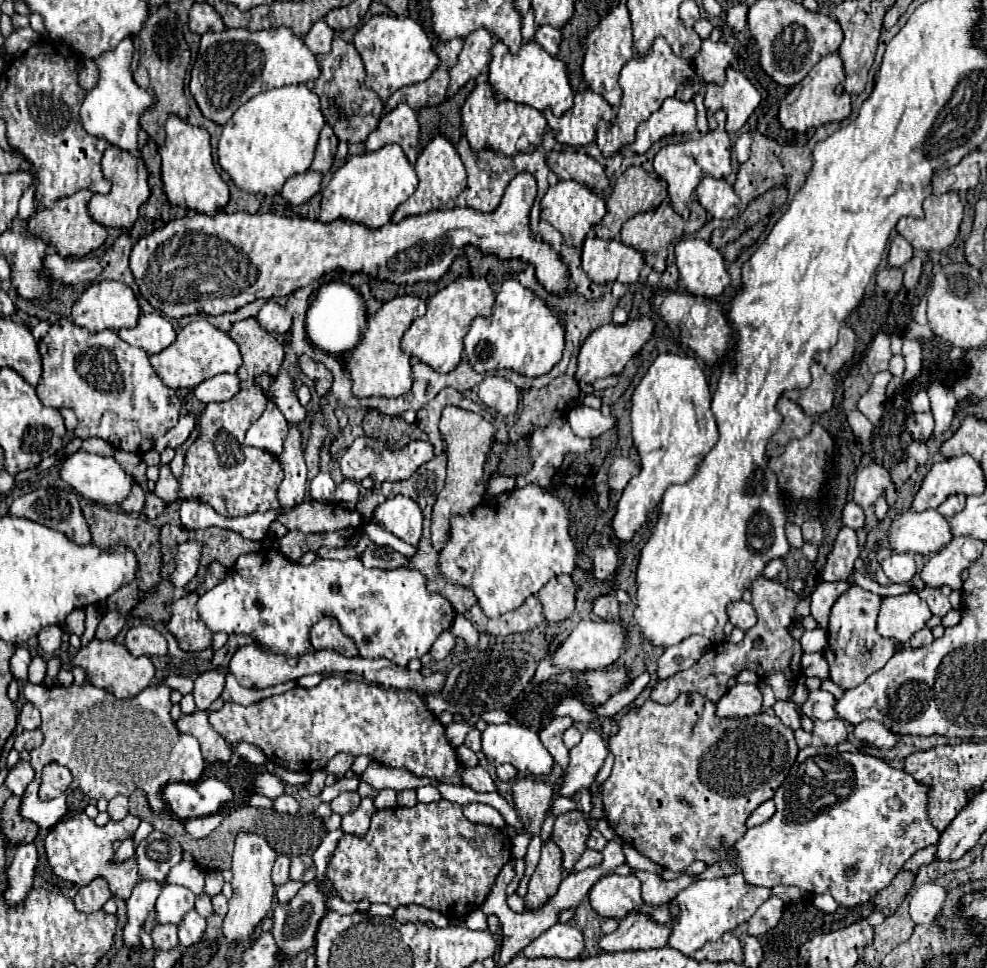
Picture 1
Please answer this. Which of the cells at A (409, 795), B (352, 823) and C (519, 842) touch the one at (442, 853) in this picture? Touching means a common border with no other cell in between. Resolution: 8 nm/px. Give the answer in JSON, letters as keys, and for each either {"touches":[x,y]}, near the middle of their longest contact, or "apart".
{"A":{"touches":[407,806]},"B":{"touches":[365,831]},"C":{"touches":[511,849]}}

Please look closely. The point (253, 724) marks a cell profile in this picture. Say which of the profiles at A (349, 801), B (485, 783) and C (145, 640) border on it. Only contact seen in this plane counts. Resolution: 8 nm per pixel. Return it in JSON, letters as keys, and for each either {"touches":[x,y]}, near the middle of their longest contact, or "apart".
{"A":"apart","B":{"touches":[458,774]},"C":"apart"}

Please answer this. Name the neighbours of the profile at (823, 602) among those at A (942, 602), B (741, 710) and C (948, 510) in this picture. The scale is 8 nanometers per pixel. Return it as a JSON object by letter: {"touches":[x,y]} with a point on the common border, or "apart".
{"A":"apart","B":"apart","C":"apart"}

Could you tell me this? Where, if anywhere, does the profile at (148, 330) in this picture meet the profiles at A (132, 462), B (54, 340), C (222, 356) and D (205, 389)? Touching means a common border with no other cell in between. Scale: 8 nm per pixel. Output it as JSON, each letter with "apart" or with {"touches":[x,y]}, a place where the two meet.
{"A":"apart","B":{"touches":[132,344]},"C":{"touches":[167,346]},"D":"apart"}

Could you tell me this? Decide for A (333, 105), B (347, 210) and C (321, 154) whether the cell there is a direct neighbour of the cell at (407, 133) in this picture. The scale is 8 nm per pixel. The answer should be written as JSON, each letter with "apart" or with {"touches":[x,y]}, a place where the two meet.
{"A":{"touches":[378,122]},"B":{"touches":[399,146]},"C":"apart"}

